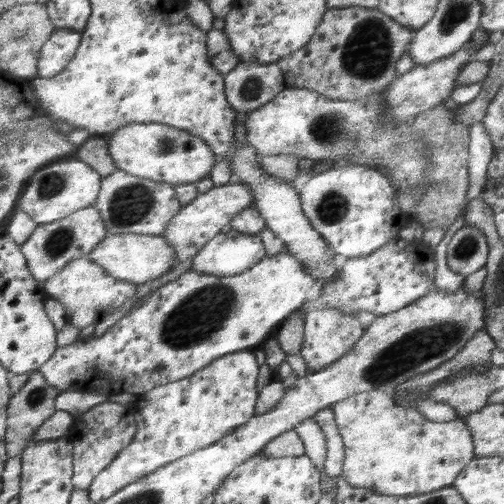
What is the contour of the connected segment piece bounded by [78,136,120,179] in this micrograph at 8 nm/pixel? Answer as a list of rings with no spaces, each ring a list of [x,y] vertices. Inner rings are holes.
[[[93,136],[80,146],[78,156],[98,170],[104,179],[120,169],[112,156],[108,136]]]

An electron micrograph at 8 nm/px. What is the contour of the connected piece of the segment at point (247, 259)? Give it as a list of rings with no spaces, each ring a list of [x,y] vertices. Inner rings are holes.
[[[232,228],[229,233],[220,233],[197,254],[191,270],[224,278],[245,273],[266,256],[260,233],[249,235]]]

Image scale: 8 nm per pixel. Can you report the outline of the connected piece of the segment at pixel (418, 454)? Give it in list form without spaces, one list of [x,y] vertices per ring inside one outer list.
[[[383,390],[366,391],[331,405],[345,449],[341,476],[349,486],[366,488],[379,494],[408,496],[430,493],[453,485],[466,466],[476,457],[473,432],[456,418],[451,422],[430,422],[416,409],[398,406]]]

